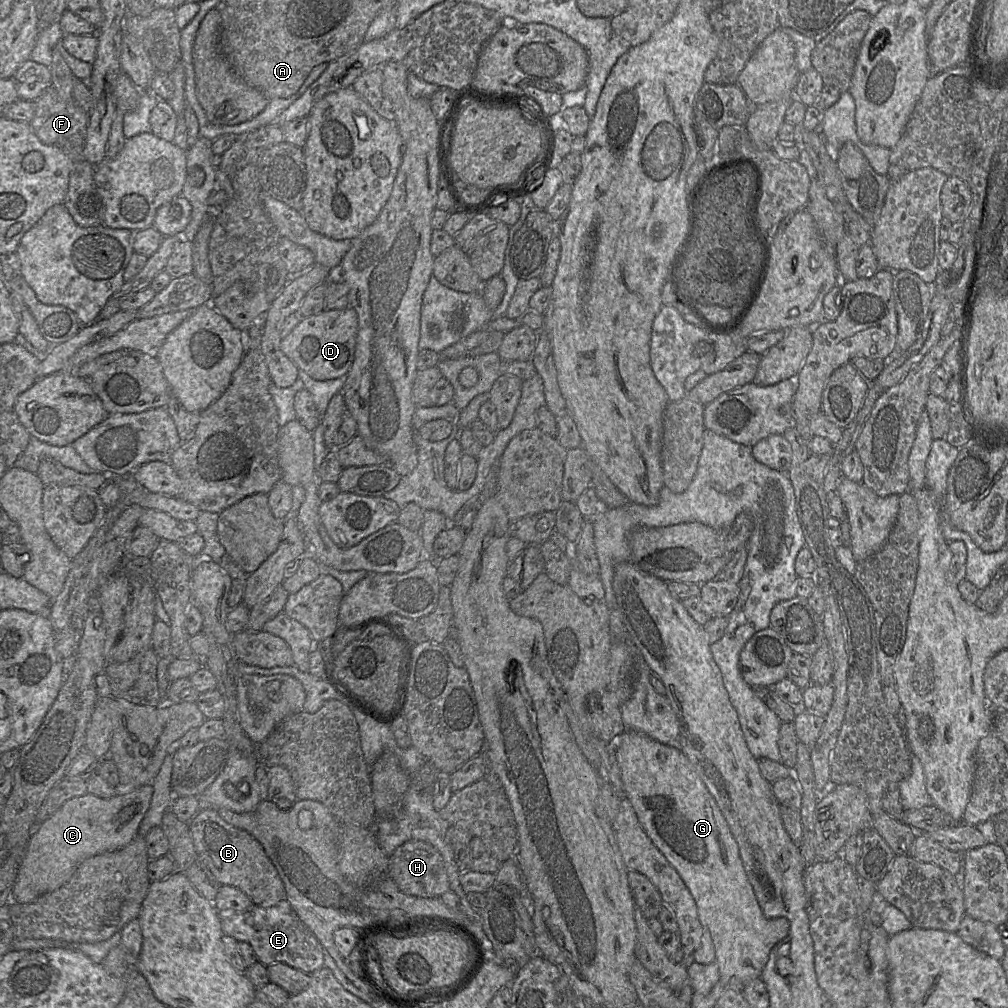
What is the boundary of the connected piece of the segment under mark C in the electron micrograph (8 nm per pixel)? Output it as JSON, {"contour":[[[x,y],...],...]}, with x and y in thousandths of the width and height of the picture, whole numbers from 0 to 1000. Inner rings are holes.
{"contour":[[[144,779],[133,784],[117,784],[108,793],[85,787],[65,795],[32,825],[11,884],[11,895],[34,895],[43,887],[64,878],[84,852],[113,845],[129,837],[149,801],[151,788],[152,780]]]}

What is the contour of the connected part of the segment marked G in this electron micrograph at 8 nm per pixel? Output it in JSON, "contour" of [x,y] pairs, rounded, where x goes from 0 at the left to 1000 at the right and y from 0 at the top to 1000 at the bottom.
{"contour":[[[621,724],[604,736],[610,739],[619,792],[626,796],[643,830],[676,869],[689,893],[696,919],[704,925],[714,971],[723,979],[736,980],[744,972],[754,970],[765,941],[782,927],[783,915],[780,911],[763,912],[757,907],[739,865],[732,837],[687,757],[675,743],[635,726]]]}

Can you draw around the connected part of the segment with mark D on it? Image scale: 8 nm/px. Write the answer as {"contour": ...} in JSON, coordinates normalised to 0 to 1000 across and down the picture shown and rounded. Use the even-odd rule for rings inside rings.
{"contour":[[[345,304],[341,307],[320,308],[299,315],[296,322],[279,337],[279,348],[309,375],[316,378],[343,373],[352,351],[355,313]]]}

